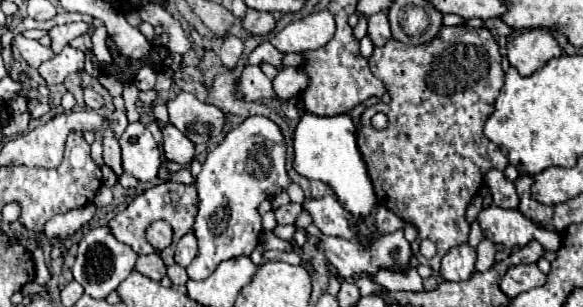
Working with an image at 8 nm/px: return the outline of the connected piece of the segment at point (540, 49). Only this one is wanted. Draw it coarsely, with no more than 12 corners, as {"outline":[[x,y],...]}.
{"outline":[[533,28],[507,42],[507,60],[521,76],[559,58],[549,30]]}

